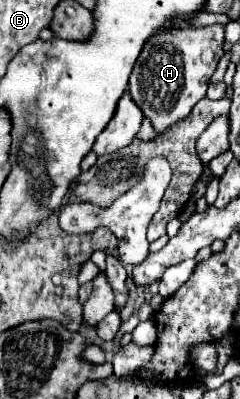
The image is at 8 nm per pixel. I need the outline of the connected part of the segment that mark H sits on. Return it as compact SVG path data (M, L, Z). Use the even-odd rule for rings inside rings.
M221 24L207 27L186 27L174 31L160 31L144 45L140 59L130 75L130 97L160 135L174 123L186 119L192 107L206 97L208 81L216 71L220 57L224 55L222 43L214 41L215 32L224 32Z

